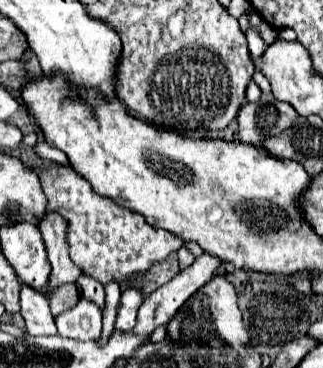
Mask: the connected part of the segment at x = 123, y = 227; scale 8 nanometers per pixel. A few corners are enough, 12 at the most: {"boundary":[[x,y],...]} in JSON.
{"boundary":[[32,166],[72,262],[124,284],[184,246],[92,190],[70,166]]}

